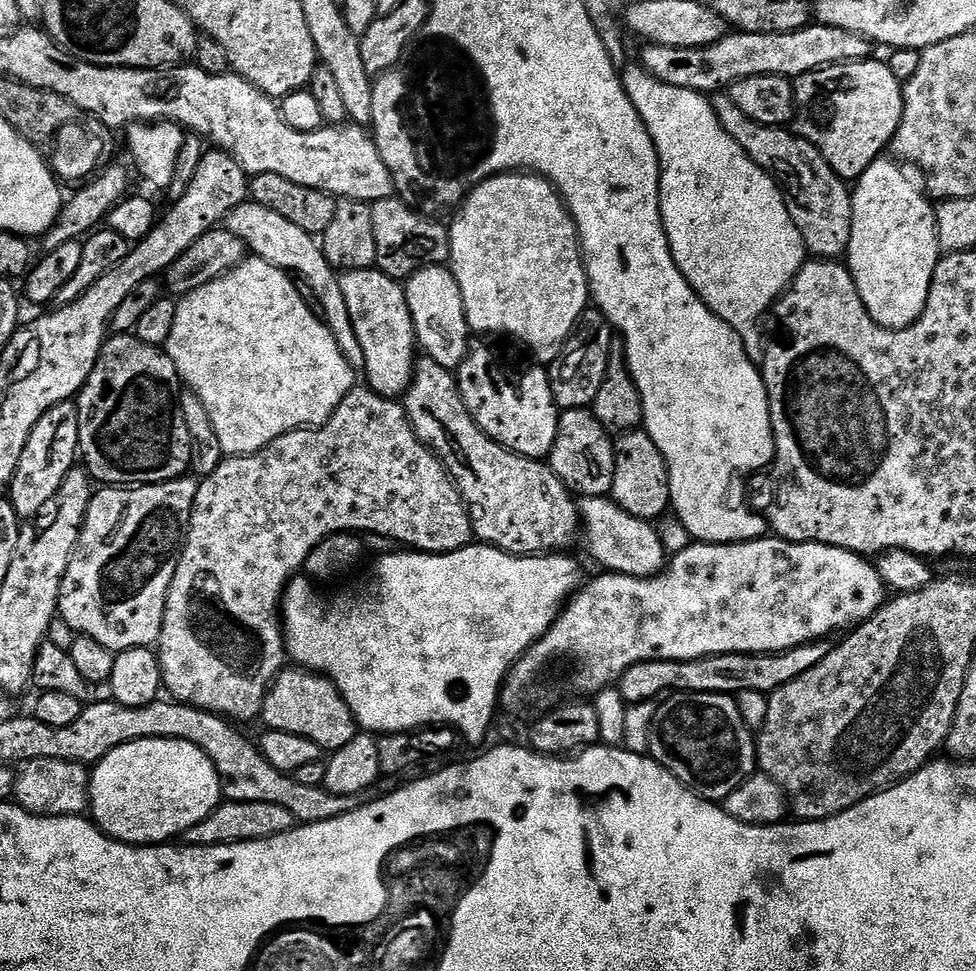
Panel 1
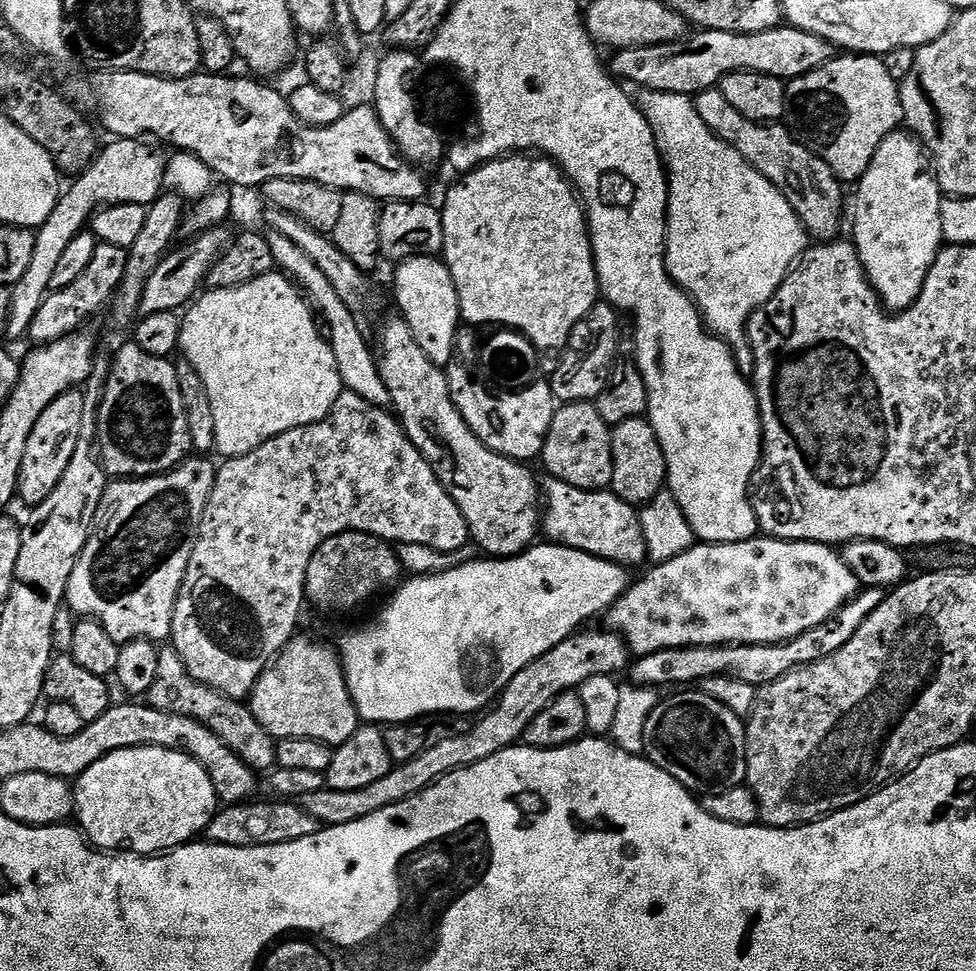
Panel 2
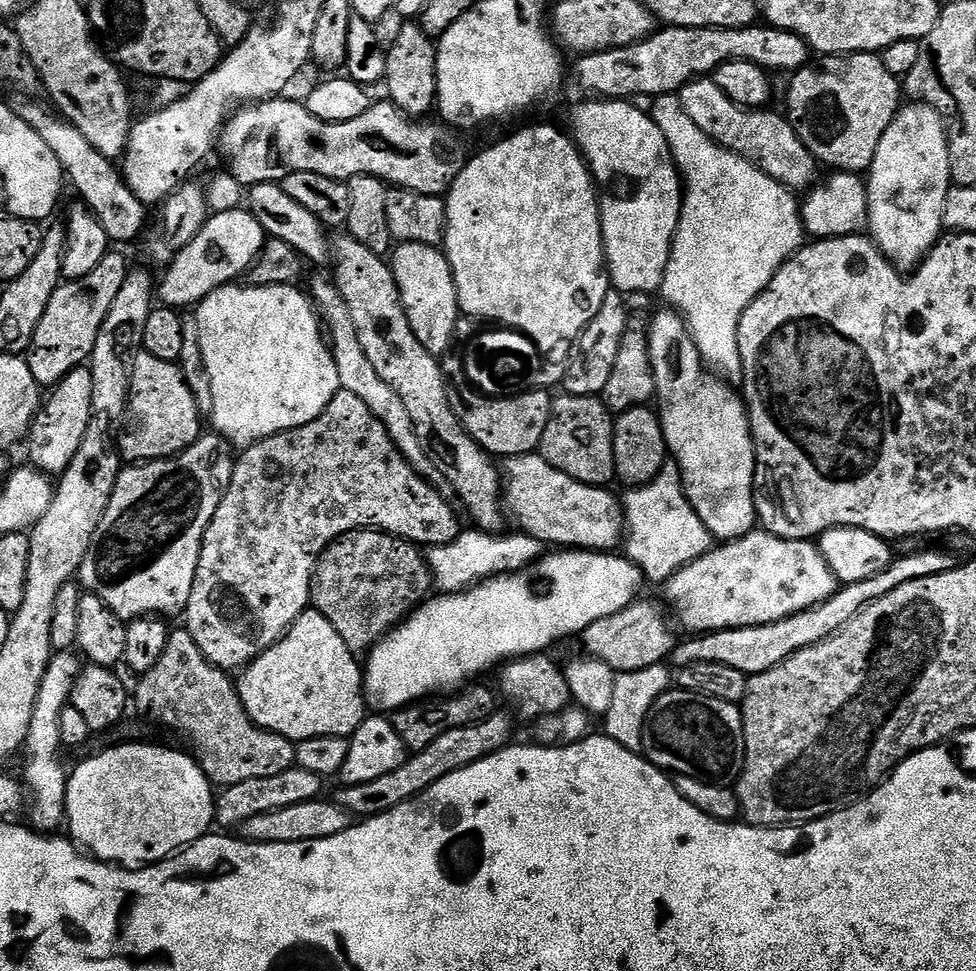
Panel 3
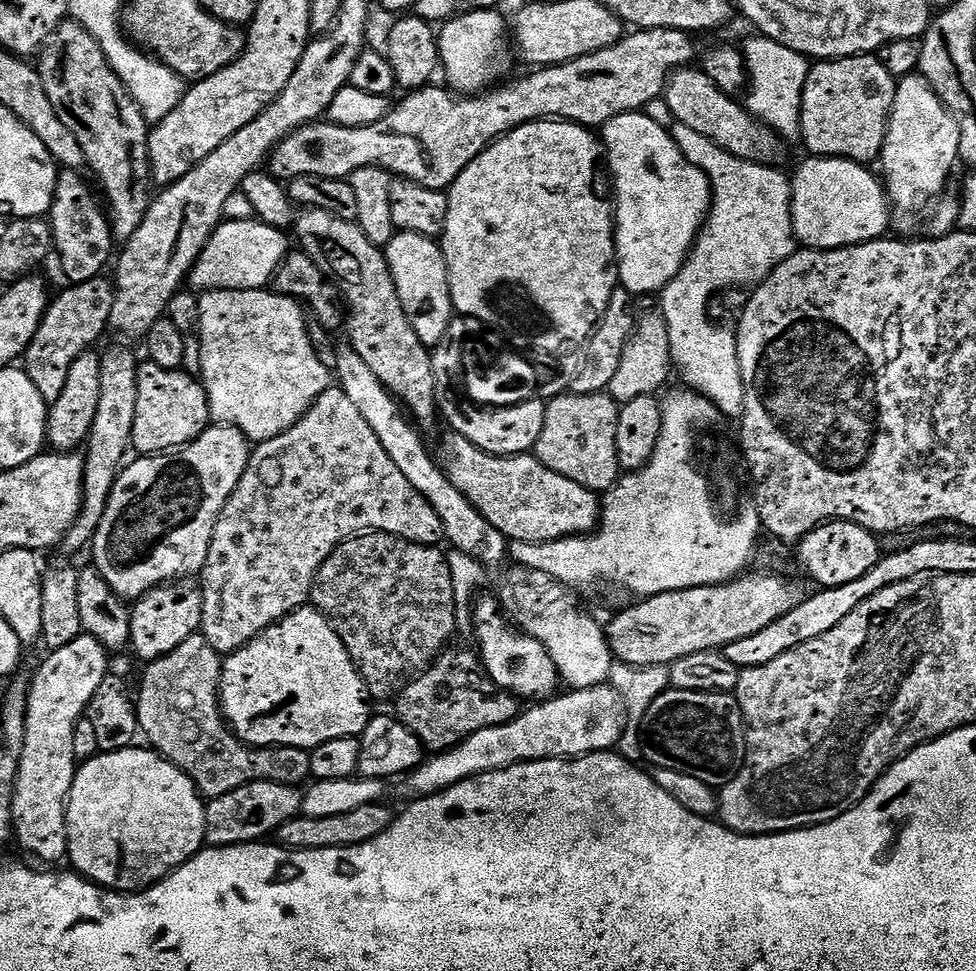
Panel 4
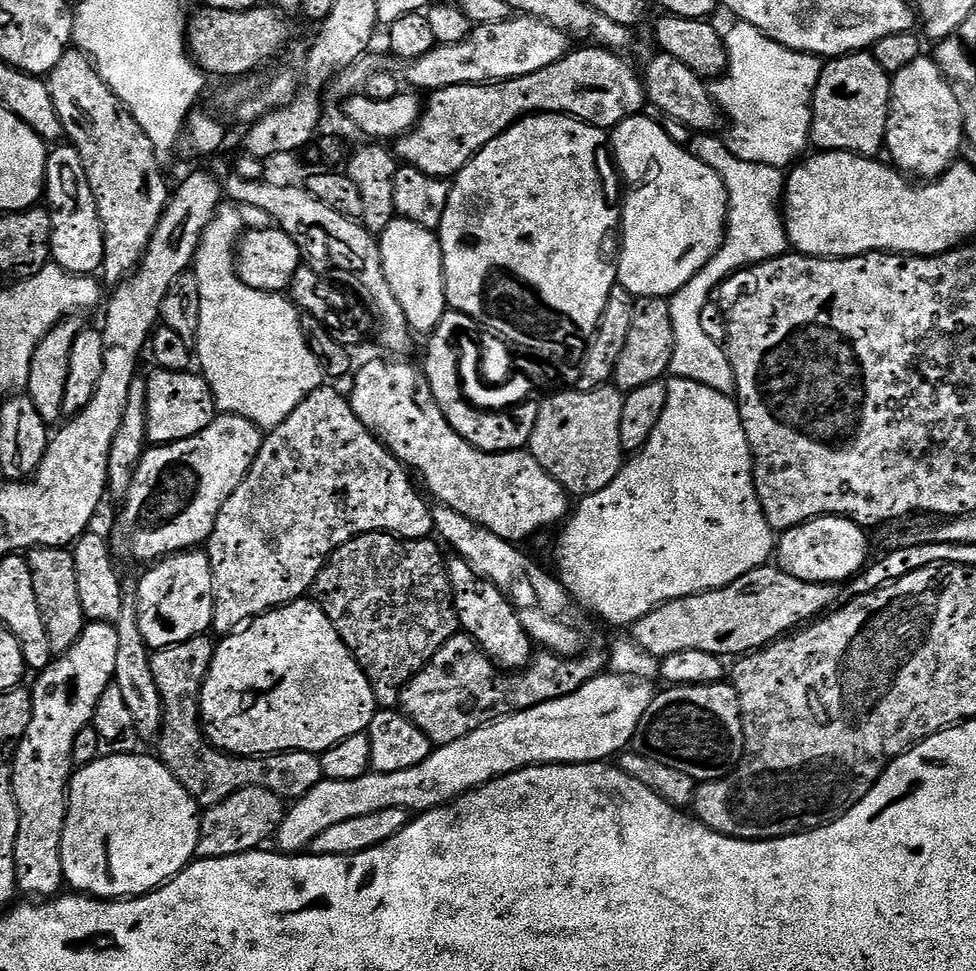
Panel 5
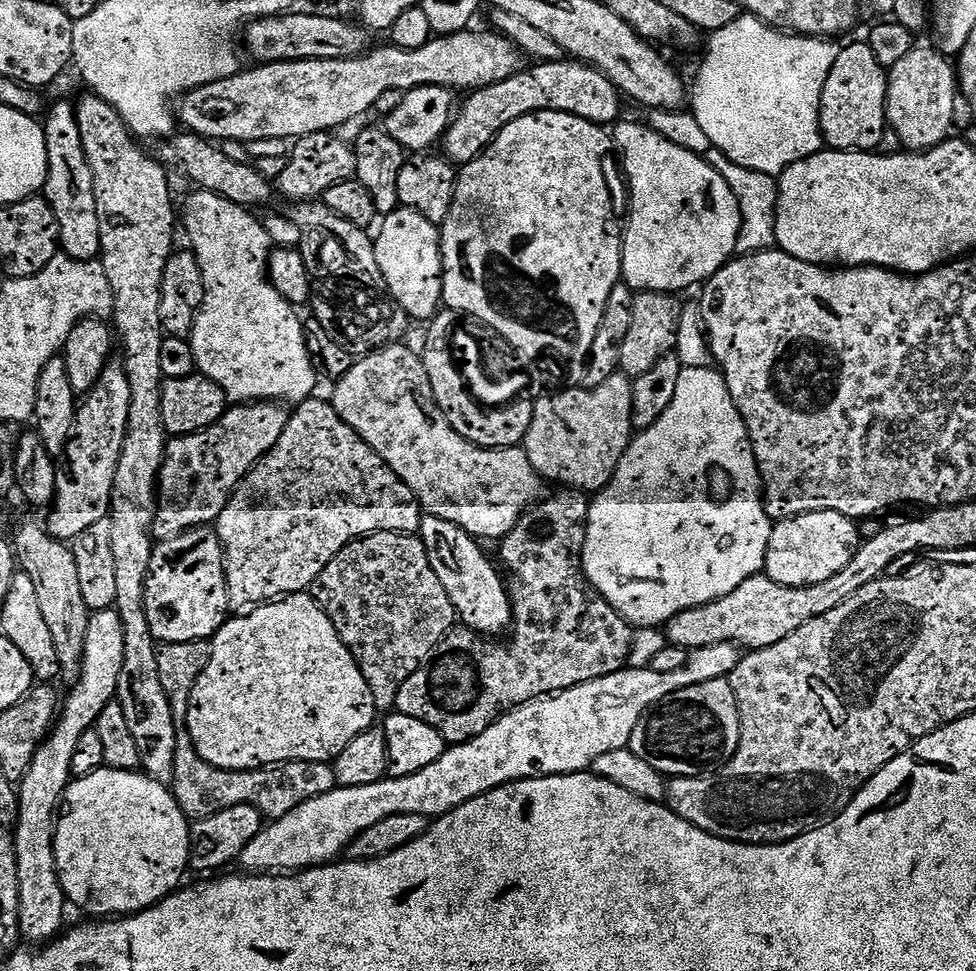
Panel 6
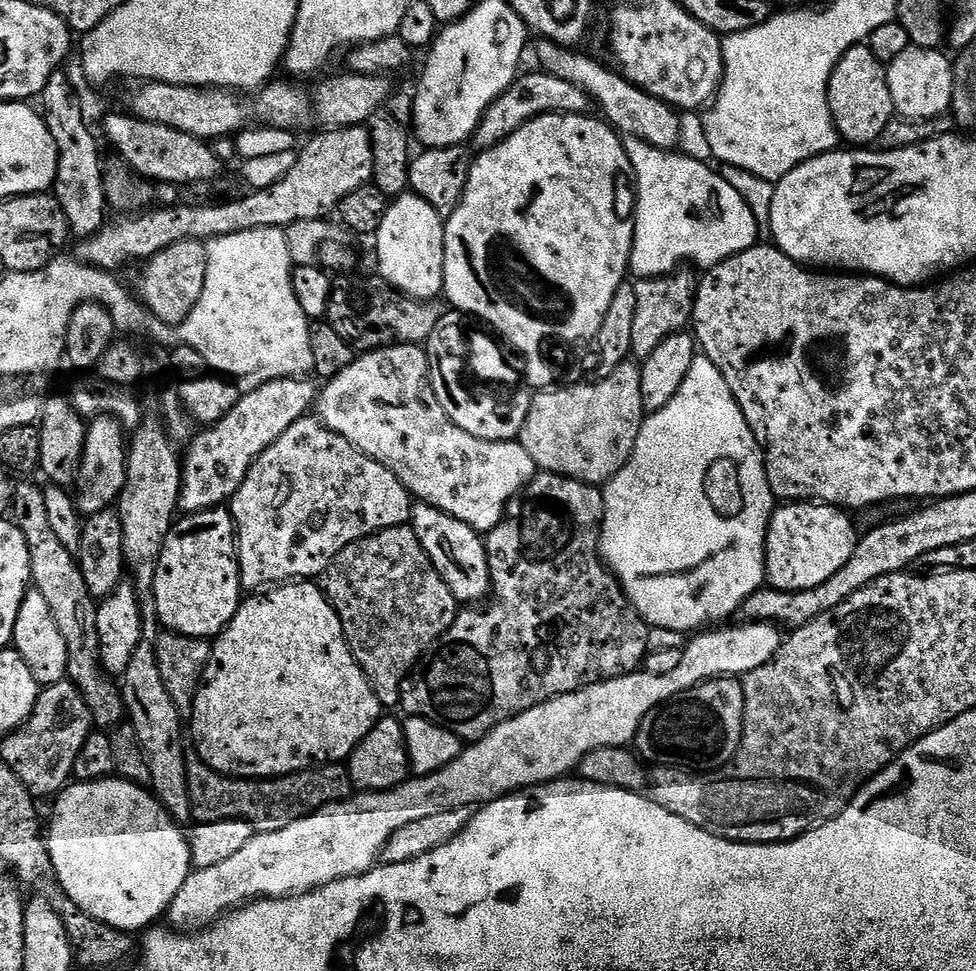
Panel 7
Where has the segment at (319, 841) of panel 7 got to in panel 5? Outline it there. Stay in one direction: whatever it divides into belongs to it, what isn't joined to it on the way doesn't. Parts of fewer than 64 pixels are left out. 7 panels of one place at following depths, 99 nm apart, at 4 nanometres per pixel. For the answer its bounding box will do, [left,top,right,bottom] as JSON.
[274,674,654,854]

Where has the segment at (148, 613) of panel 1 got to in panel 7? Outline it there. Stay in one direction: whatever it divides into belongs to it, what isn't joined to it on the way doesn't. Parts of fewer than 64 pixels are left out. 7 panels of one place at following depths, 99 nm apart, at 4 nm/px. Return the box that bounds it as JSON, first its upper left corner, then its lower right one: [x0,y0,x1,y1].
[180,376,318,513]

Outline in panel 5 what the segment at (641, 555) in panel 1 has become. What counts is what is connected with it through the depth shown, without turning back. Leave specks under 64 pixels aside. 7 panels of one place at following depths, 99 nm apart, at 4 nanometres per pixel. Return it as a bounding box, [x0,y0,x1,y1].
[350,358,570,542]

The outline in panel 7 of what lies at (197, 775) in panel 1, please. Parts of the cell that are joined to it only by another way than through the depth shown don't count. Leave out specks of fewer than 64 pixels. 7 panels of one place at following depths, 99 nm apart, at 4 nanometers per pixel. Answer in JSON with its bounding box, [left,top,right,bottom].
[47,778,194,934]

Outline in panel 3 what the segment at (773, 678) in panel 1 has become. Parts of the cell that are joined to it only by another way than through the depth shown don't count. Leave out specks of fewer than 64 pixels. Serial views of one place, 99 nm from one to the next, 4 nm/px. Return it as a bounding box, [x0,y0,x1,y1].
[671,552,954,676]

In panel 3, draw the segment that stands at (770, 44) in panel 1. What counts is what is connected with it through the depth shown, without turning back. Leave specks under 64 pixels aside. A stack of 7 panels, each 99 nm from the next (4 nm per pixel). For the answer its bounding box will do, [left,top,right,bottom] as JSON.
[576,26,810,98]

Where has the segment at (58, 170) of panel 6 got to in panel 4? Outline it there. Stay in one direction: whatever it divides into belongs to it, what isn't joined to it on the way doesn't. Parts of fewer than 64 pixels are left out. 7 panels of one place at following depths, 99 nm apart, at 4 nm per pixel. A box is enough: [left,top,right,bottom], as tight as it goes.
[50,170,114,284]

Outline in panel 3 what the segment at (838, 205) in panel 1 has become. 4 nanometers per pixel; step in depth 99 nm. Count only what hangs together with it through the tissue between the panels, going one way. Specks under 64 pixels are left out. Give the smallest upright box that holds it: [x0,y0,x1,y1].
[678,78,818,193]

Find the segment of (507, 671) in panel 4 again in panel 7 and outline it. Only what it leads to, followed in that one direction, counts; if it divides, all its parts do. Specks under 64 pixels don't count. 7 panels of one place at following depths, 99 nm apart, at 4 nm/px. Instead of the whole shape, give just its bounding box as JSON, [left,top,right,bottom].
[410,502,491,605]

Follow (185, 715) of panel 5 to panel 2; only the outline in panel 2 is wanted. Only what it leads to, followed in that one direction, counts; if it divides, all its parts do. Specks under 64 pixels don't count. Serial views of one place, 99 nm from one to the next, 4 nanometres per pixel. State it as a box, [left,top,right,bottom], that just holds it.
[146,647,278,770]

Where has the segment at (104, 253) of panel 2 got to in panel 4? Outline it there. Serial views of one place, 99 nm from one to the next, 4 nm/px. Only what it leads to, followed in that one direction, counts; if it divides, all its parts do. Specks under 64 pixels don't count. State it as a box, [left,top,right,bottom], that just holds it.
[22,279,116,406]

